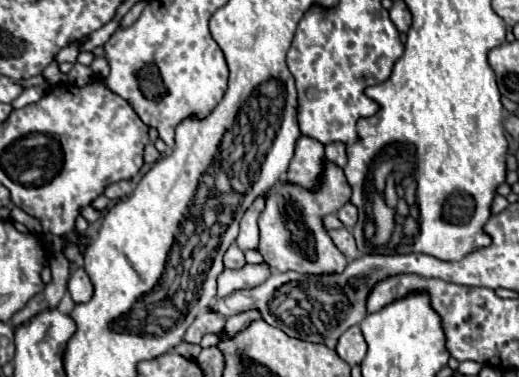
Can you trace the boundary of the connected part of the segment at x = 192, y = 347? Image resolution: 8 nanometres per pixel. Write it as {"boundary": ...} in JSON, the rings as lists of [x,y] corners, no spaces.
{"boundary":[[[183,340],[183,342],[181,342],[181,344],[177,344],[173,350],[175,350],[177,354],[181,354],[183,358],[195,360],[195,358],[199,356],[199,352],[201,352],[201,346],[199,346],[199,344],[187,344],[187,342]]]}

